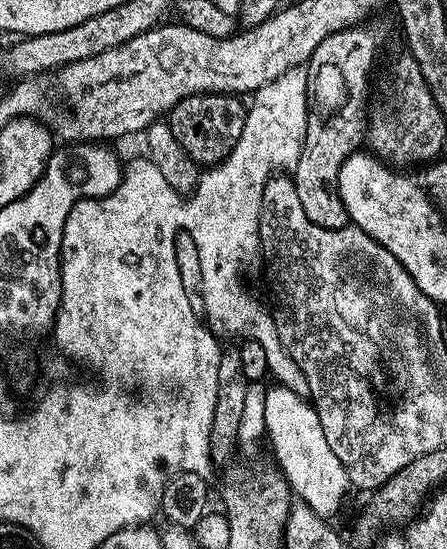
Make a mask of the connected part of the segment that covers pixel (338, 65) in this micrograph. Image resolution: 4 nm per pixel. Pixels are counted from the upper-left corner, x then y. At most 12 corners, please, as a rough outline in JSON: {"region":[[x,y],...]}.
{"region":[[364,27],[306,65],[307,128],[290,179],[309,220],[349,223],[342,163],[366,138],[378,44]]}

